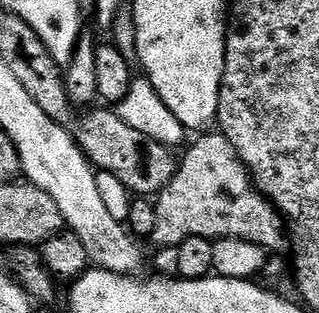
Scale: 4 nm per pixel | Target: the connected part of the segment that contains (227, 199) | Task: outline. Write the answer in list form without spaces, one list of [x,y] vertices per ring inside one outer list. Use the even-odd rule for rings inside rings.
[[[208,131],[200,137],[188,150],[185,151],[184,157],[179,158],[176,166],[176,174],[174,179],[170,179],[170,183],[167,185],[161,193],[156,194],[154,198],[154,204],[156,206],[156,214],[154,215],[154,231],[152,232],[151,240],[157,241],[157,246],[180,246],[184,241],[191,237],[205,237],[209,239],[223,239],[226,237],[233,237],[239,241],[250,241],[255,245],[261,245],[264,250],[269,254],[275,255],[280,248],[285,248],[286,245],[286,222],[280,213],[272,204],[270,204],[264,196],[261,195],[259,189],[256,188],[256,182],[252,180],[252,176],[248,174],[248,168],[238,159],[238,155],[234,151],[234,147],[230,143],[230,139],[226,139],[224,134],[219,131]]]

